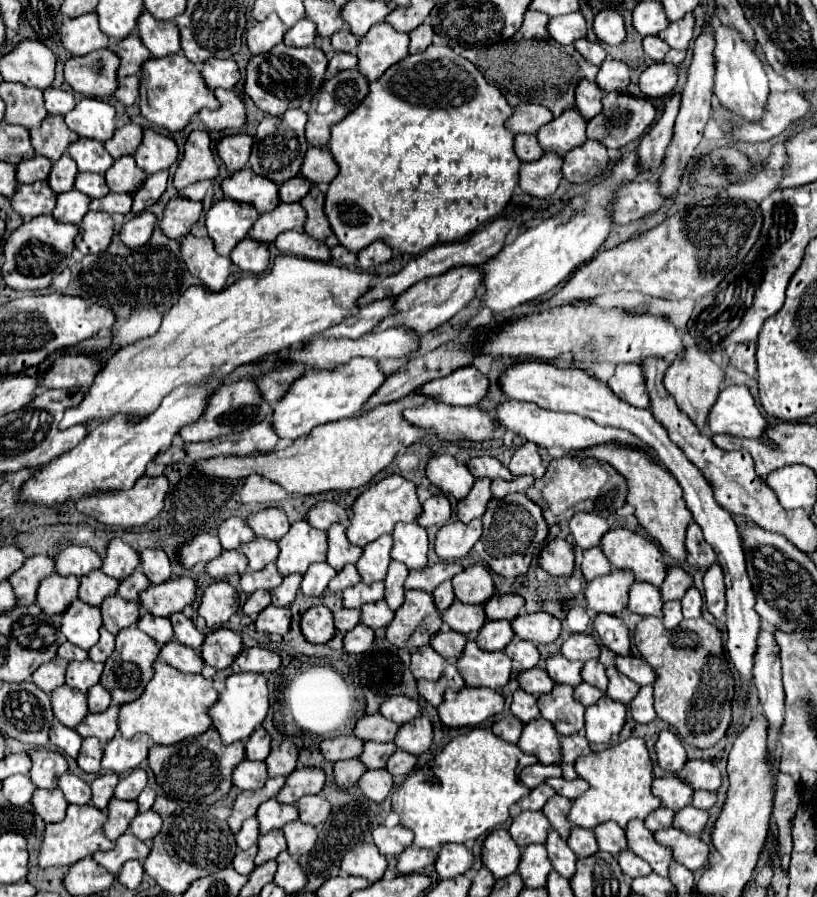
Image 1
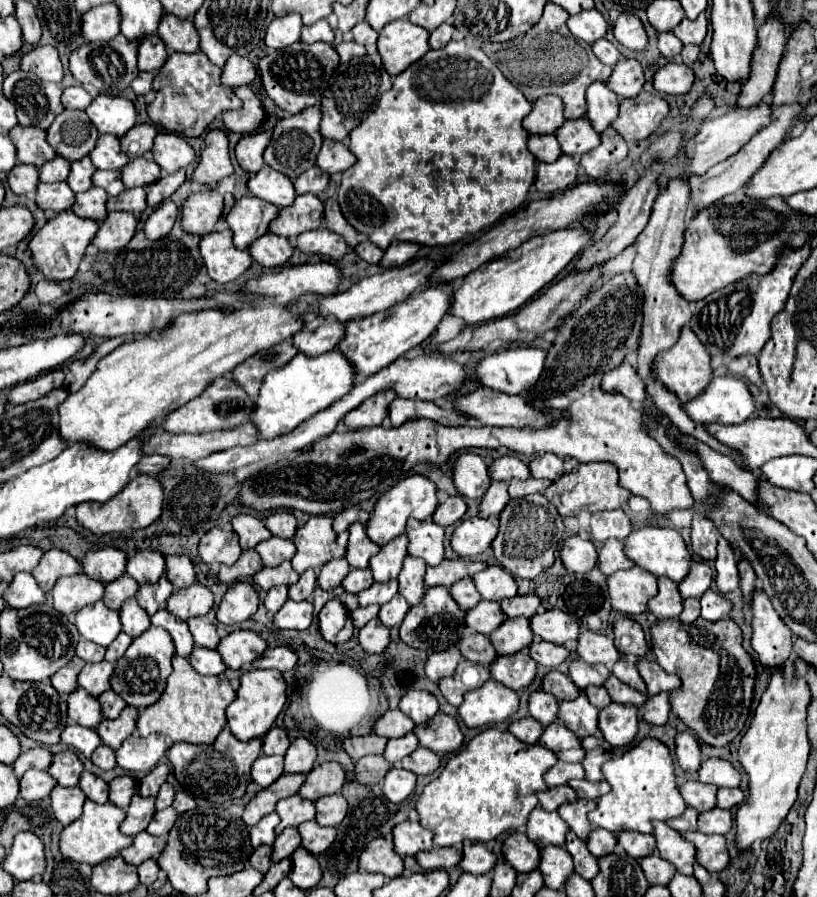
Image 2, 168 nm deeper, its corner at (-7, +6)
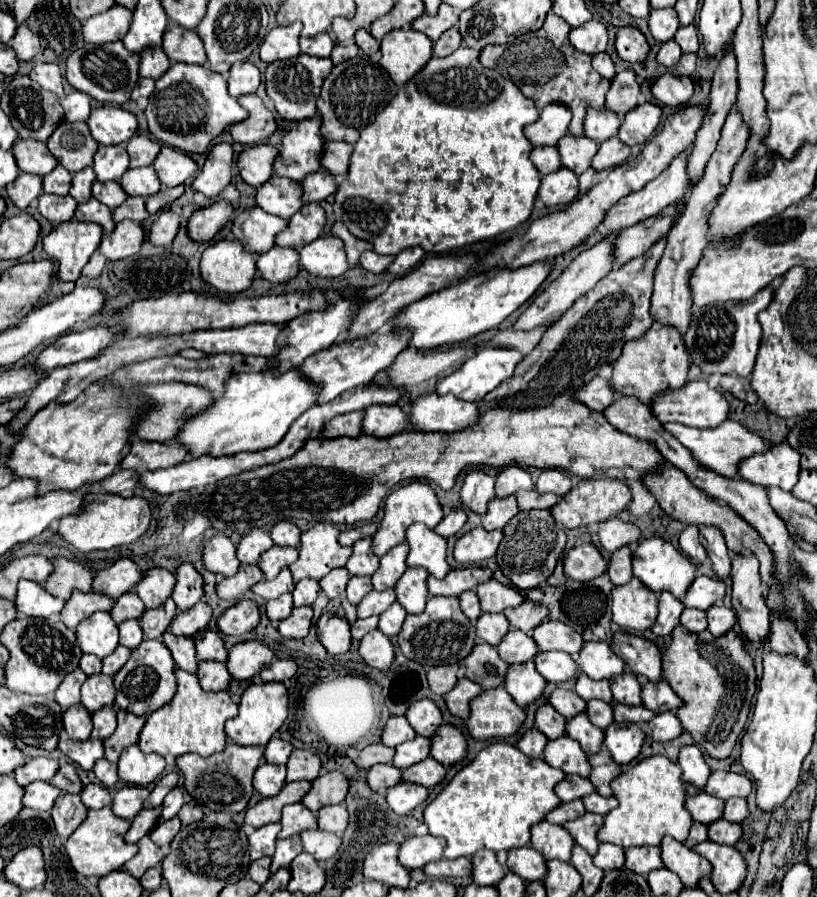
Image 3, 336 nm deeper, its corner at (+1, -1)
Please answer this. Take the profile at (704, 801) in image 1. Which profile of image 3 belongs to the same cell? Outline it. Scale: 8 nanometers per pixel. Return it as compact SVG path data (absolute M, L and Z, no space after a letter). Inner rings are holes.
M732 797L724 803L724 819L728 821L734 821L734 823L740 823L742 819L748 817L748 805L746 805L746 799L740 799L740 797Z

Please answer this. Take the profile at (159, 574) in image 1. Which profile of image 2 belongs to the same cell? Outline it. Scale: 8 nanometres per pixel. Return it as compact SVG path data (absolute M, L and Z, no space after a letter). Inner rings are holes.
M166 556L168 562L168 574L166 578L172 582L172 586L176 590L180 588L188 588L196 582L196 572L194 572L194 564L188 556Z

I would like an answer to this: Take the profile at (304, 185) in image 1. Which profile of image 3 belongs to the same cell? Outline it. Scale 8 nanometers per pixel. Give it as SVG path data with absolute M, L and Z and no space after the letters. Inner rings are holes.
M320 169L316 173L310 173L304 181L302 181L302 197L304 203L312 203L312 201L322 201L326 199L330 193L336 191L336 183L334 177Z

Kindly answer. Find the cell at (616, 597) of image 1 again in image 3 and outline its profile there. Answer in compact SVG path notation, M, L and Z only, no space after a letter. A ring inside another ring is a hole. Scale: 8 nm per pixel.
M636 577L612 589L612 621L630 631L650 629L658 615L658 595Z

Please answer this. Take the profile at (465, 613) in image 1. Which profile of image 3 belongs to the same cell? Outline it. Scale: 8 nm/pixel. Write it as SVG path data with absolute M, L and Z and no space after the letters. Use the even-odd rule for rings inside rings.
M482 613L476 619L476 637L490 643L490 645L498 645L500 639L506 635L508 631L508 621L502 613Z

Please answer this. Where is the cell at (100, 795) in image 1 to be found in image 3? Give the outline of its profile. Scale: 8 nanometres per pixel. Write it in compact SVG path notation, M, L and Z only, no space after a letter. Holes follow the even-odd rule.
M126 785L122 789L116 791L114 799L112 799L112 813L116 813L118 817L124 819L132 819L140 809L142 809L142 801L146 799L148 791L144 791L142 787L136 785Z

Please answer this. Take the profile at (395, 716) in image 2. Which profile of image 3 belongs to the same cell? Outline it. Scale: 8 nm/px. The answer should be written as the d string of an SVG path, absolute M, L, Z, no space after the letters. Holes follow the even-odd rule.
M390 717L382 731L380 741L388 747L396 747L396 745L400 745L408 739L414 739L414 737L416 737L416 731L410 727L406 717Z

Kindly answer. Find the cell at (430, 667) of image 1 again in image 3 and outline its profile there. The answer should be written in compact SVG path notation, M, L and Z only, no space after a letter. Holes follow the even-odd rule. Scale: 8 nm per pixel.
M438 665L428 671L428 685L432 693L444 695L458 681L458 665Z

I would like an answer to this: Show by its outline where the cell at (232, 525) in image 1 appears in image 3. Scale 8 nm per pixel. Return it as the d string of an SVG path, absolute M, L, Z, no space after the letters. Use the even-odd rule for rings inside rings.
M252 529L246 535L242 535L242 539L238 541L236 547L236 557L242 563L248 565L256 565L260 559L260 553L264 553L266 549L270 549L274 543L270 539L270 535L266 535L262 529Z

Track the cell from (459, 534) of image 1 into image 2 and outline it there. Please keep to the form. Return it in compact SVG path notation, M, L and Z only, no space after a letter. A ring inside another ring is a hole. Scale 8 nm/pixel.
M468 518L464 520L452 536L452 548L460 558L472 558L490 548L498 534L498 518Z

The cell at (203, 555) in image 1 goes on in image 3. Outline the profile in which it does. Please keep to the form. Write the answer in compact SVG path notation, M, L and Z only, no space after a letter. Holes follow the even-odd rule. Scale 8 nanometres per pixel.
M216 533L204 543L202 561L208 571L224 577L236 575L240 567L240 561L236 559L236 545L224 533Z

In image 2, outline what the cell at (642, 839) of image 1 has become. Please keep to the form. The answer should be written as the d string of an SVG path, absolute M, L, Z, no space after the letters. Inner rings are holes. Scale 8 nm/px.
M652 822L656 826L654 838L656 838L656 852L672 862L680 874L692 876L694 862L696 862L696 846L688 840L684 840L676 830L672 830L666 822Z

